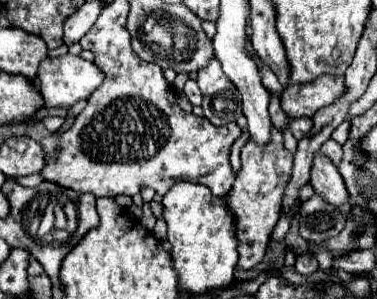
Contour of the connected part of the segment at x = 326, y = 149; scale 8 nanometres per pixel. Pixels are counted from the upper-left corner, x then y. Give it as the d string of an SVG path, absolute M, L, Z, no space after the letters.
M329 139L329 141L325 141L325 143L321 145L321 153L327 155L327 157L333 161L333 165L339 165L339 161L341 161L341 157L343 157L341 145L339 145L337 141L333 141L333 139Z

